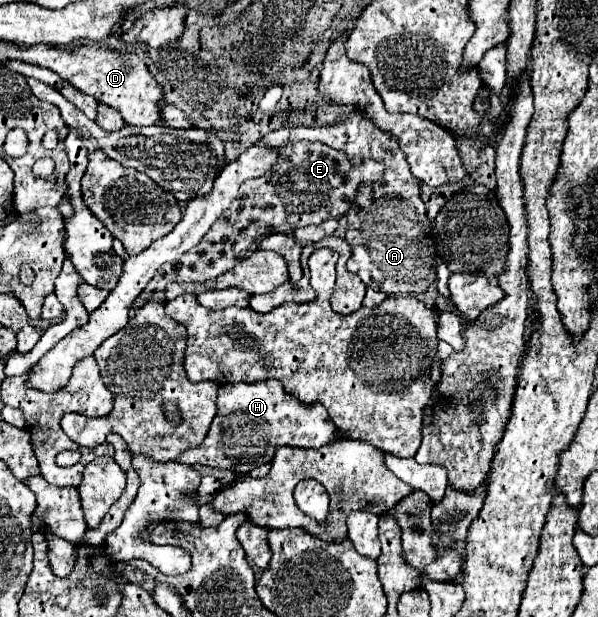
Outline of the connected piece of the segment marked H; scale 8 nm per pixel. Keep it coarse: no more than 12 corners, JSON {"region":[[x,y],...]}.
{"region":[[275,379],[219,387],[203,445],[179,463],[249,473],[281,445],[339,439],[321,403]]}

